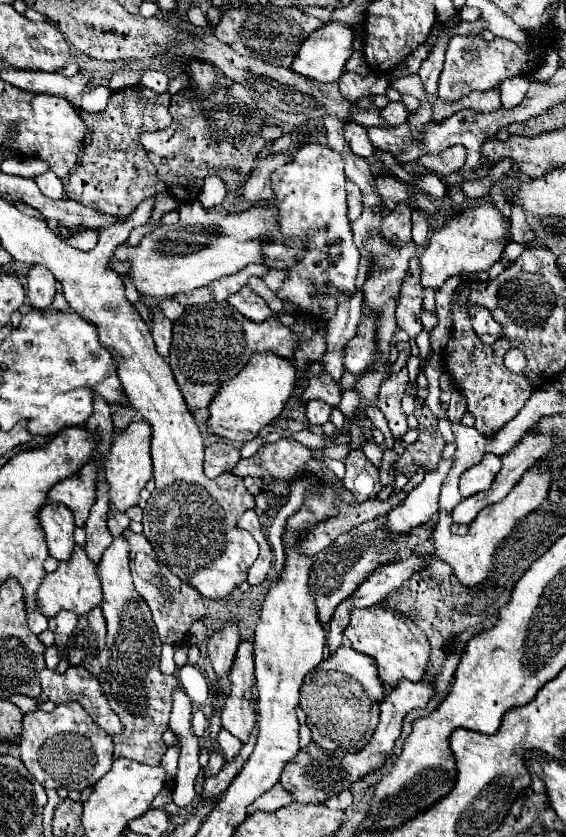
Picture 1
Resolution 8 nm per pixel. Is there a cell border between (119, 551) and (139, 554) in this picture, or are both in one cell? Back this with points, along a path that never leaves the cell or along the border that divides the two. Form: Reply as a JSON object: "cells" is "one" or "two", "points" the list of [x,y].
{"cells":"two","points":[[122,535],[123,539],[126,539],[130,545],[129,565],[136,592],[150,607],[158,632]]}

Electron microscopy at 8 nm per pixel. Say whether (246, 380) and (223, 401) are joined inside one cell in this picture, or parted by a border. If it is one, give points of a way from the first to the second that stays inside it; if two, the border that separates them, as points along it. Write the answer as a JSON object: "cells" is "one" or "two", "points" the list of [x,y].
{"cells":"one","points":[[233,389]]}

